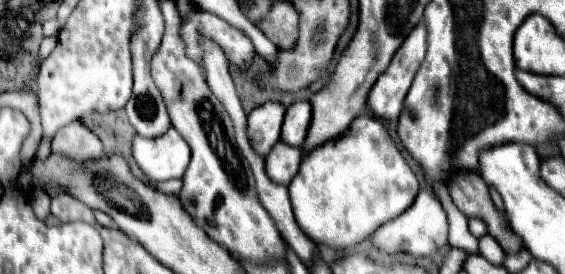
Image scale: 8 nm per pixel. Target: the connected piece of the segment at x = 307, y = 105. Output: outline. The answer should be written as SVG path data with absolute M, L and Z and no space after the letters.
M299 100L287 108L281 140L291 146L303 146L311 124L311 102Z

